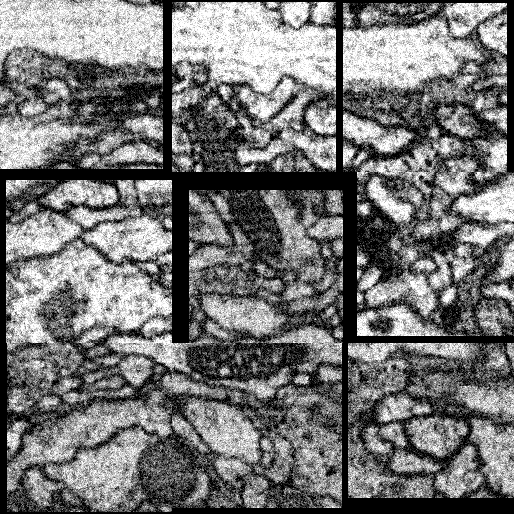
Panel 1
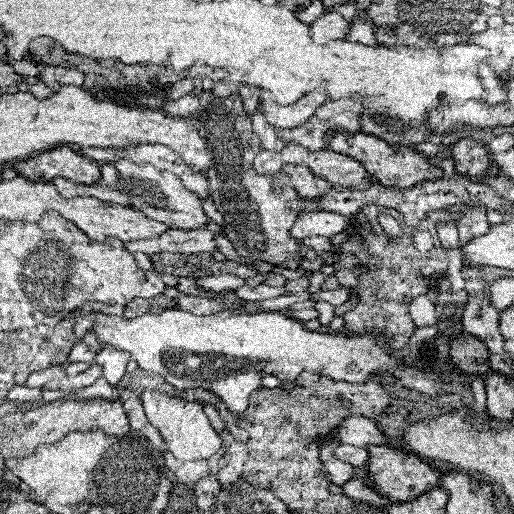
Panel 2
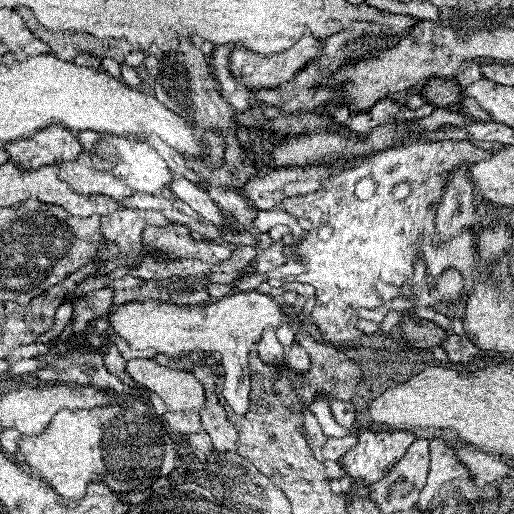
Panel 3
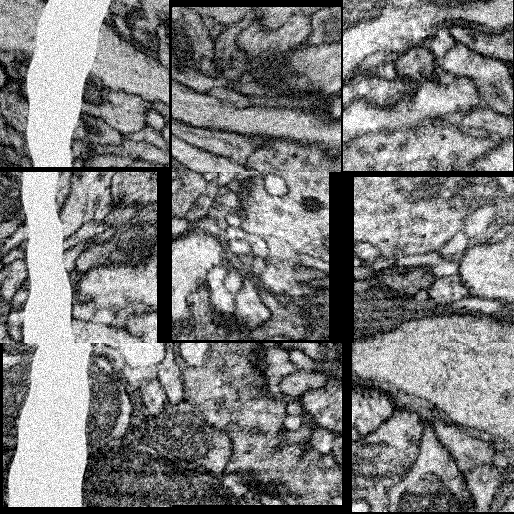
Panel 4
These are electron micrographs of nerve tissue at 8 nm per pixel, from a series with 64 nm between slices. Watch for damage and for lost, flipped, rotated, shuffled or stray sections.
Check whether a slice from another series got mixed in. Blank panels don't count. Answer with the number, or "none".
none

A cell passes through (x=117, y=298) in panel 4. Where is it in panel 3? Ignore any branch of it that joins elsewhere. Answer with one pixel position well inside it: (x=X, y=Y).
(x=227, y=329)

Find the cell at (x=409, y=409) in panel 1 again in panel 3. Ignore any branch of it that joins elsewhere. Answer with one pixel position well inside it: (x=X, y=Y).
(x=345, y=413)

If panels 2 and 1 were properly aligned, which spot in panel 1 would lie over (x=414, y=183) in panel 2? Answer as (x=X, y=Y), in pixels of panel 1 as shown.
(x=403, y=152)

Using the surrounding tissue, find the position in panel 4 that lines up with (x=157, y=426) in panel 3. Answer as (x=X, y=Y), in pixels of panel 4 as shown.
(x=114, y=387)

